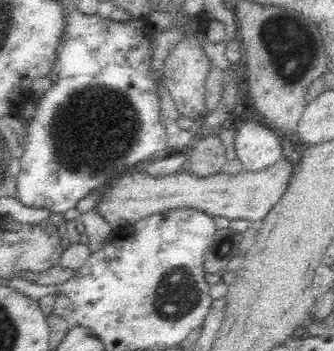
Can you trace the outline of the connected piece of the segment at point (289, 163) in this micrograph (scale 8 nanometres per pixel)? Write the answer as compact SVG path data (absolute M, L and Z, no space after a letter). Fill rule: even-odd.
M284 156L264 170L241 171L238 174L223 171L205 178L196 177L184 171L154 178L142 168L134 169L116 177L112 184L101 190L102 198L96 203L94 211L100 213L114 231L133 225L149 214L180 207L202 210L212 218L223 217L230 221L245 220L252 225L258 225L282 198L284 191L290 185L290 180L294 177L294 171L295 159Z

